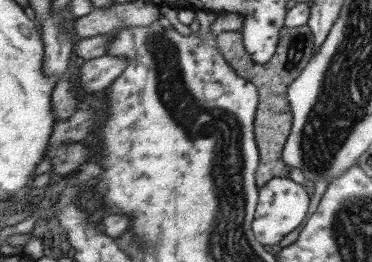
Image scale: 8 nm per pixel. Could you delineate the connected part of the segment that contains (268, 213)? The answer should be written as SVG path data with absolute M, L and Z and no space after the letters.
M288 177L273 178L258 188L258 203L254 209L250 228L261 245L275 245L305 221L307 211L309 211L309 195L301 184L293 182Z

